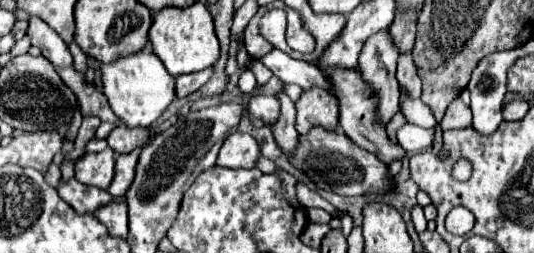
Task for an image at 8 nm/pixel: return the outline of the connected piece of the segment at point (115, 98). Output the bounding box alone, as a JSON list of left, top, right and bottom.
[87,48,175,128]

